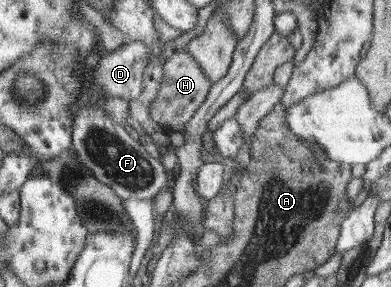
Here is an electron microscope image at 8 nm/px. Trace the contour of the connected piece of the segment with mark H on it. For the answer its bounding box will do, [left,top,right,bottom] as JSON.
[149,51,213,131]

